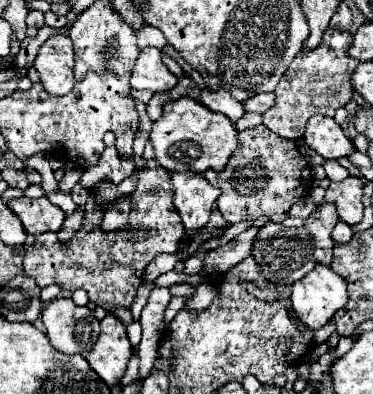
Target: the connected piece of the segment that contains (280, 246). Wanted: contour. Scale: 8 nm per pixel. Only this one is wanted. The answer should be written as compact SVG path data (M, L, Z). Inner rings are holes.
M333 204L317 206L305 220L285 218L283 222L267 222L255 236L251 256L259 262L259 272L273 284L293 284L301 280L315 264L331 264L333 260L333 240L331 230L339 216Z

